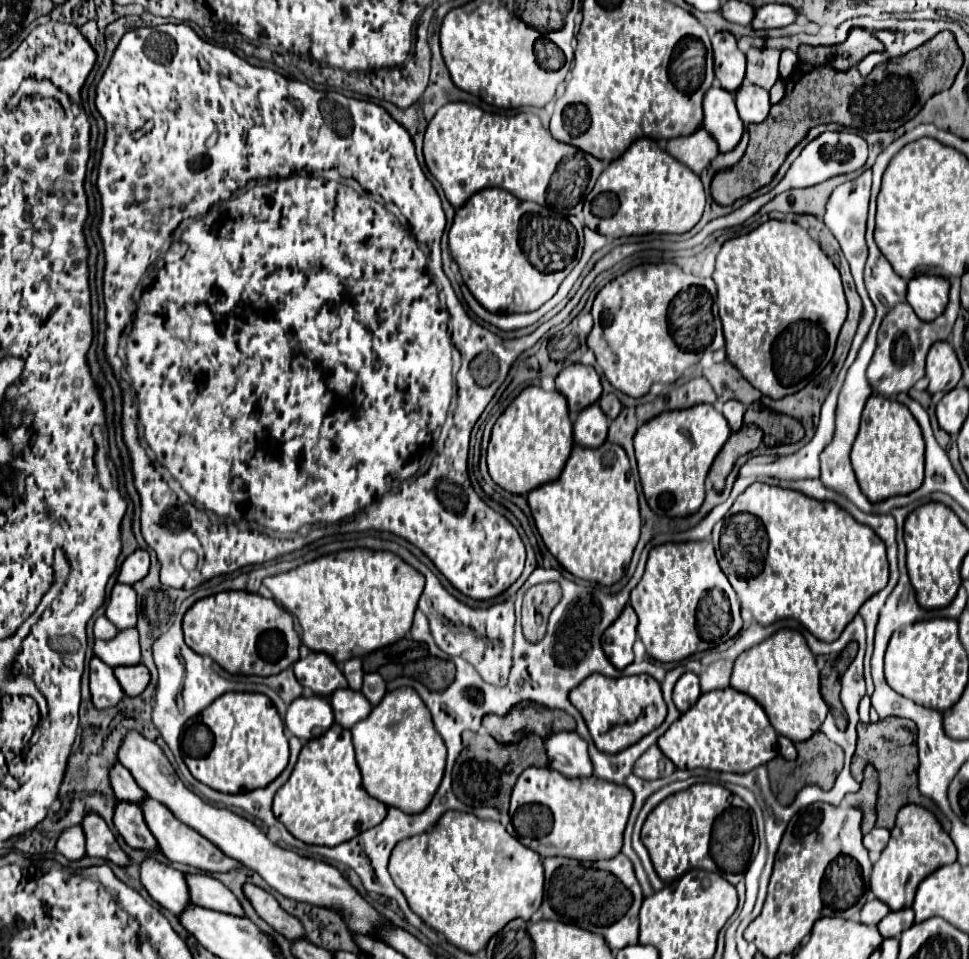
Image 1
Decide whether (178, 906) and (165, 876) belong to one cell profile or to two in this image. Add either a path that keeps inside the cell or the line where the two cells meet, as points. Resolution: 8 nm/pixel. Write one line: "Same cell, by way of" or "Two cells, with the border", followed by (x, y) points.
Same cell, by way of (169, 892)

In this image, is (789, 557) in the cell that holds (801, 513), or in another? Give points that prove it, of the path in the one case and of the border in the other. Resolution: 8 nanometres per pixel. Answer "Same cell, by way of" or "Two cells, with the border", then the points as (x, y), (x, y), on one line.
Same cell, by way of (811, 546), (797, 564)

